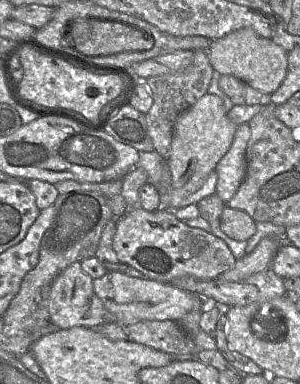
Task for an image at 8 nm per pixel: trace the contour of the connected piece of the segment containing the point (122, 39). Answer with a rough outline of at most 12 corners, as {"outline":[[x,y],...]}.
{"outline":[[98,17],[65,32],[89,56],[153,47],[149,33]]}

